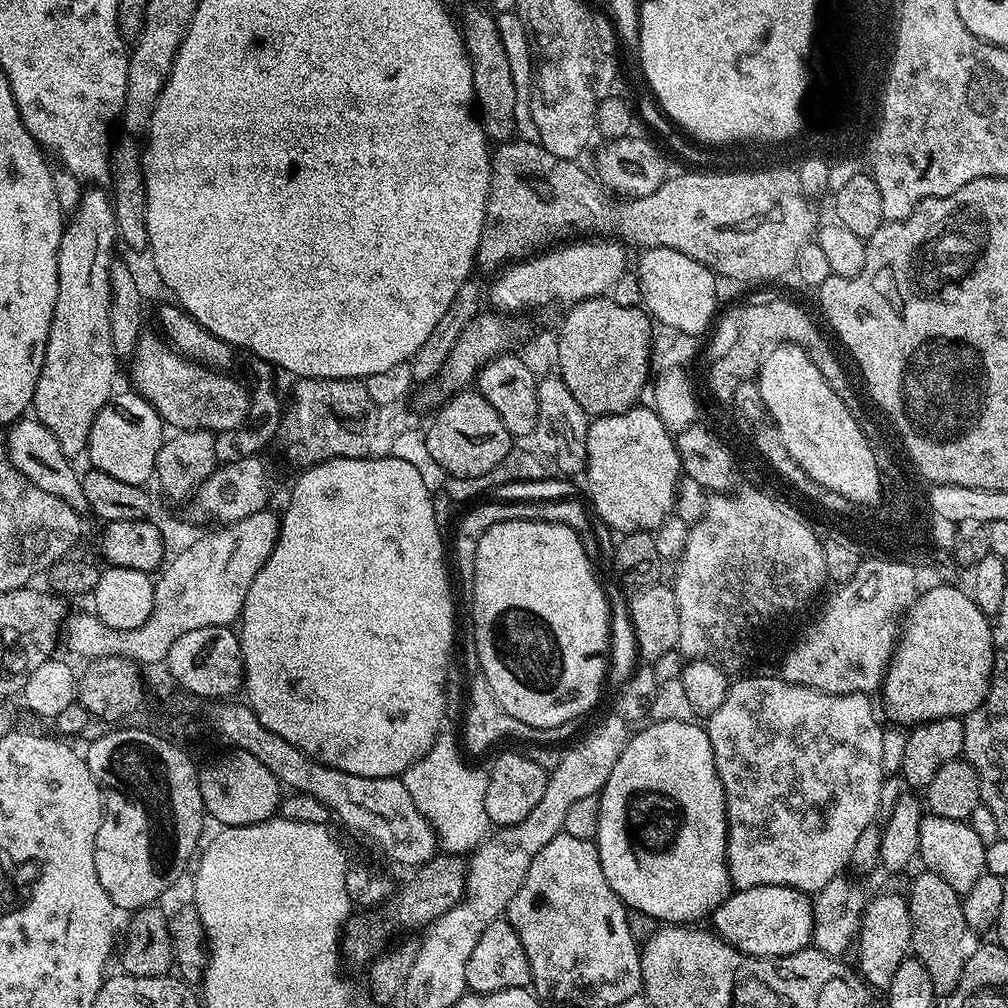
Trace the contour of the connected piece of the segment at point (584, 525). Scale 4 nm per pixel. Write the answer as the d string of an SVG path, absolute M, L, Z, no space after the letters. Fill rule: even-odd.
M484 500L481 504L473 503L467 509L468 513L464 517L459 517L456 528L456 541L451 541L450 548L456 551L456 564L454 560L454 572L460 575L460 580L464 586L471 585L474 578L474 558L478 550L478 542L482 538L482 534L486 534L486 530L490 530L490 526L494 526L498 522L514 522L515 520L538 520L540 522L550 522L551 524L561 524L567 528L572 528L574 534L578 534L578 538L582 542L582 546L586 550L586 554L594 562L599 561L600 556L600 540L596 537L597 525L594 523L594 516L587 507L584 508L576 500Z

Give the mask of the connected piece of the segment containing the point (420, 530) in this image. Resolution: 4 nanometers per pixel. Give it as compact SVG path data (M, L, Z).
M394 455L372 459L338 456L335 460L322 460L305 467L301 472L304 473L292 488L288 509L280 516L278 542L258 578L254 578L238 621L244 655L243 691L248 692L246 703L266 730L274 730L274 734L286 738L286 742L326 766L346 770L346 774L400 778L415 760L428 753L441 731L444 683L448 680L448 659L452 656L452 639L456 636L456 608L452 605L452 588L448 585L450 564L444 561L446 540L444 544L440 537L442 527L434 520L433 493L422 483L418 470L414 470L410 462L402 462L402 458Z

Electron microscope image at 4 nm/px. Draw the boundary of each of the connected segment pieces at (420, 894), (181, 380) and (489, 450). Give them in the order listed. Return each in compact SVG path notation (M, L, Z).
M437 854L415 869L412 881L404 889L371 910L361 911L361 916L353 915L343 927L339 951L343 959L352 964L371 965L377 956L385 951L388 939L395 932L423 930L433 924L439 916L446 914L464 898L464 883L468 877L465 857L460 854Z
M145 331L131 354L131 387L152 403L165 425L172 430L207 429L213 434L243 429L252 401L249 389L227 371L181 355L163 335L155 334Z
M475 390L451 396L435 409L432 418L432 425L424 432L426 446L430 446L434 462L438 462L448 476L478 478L490 474L490 470L494 470L494 466L498 466L498 462L502 462L514 447L514 437L506 430L502 418L498 418L498 410L494 410L494 406L490 406L490 402Z

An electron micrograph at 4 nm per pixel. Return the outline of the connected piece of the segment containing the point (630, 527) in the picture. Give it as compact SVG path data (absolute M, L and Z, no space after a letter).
M637 406L626 410L622 414L610 414L609 416L597 416L591 421L592 425L588 428L588 433L584 436L584 452L588 455L588 468L586 464L586 474L588 470L588 496L592 499L590 508L598 517L599 523L605 524L608 528L613 528L616 534L627 534L630 532L652 532L660 527L668 516L673 515L677 503L677 484L682 477L682 469L680 466L680 455L676 449L676 442L673 433L662 422L662 418L658 418L658 414L651 407L643 408Z

